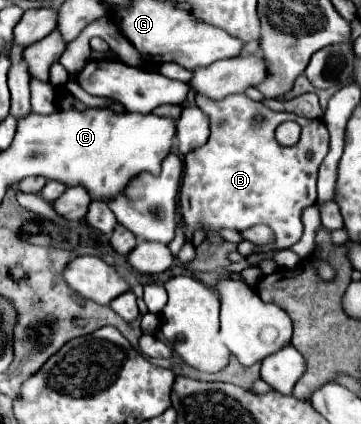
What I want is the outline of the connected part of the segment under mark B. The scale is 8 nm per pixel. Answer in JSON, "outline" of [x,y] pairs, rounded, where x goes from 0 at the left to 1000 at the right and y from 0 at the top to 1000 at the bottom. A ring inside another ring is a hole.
{"outline":[[[543,224],[543,248],[582,276],[582,304],[587,304],[587,314],[582,314],[582,328],[576,328],[576,337],[571,337],[565,347],[554,347],[554,351],[543,351],[543,356],[532,356],[532,361],[521,361],[521,366],[510,370],[510,413],[504,413],[504,441],[499,441],[499,493],[504,493],[504,507],[510,507],[510,517],[515,517],[515,531],[521,531],[526,540],[560,540],[560,545],[571,550],[571,564],[576,564],[576,554],[593,559],[609,540],[659,540],[659,545],[676,545],[676,540],[687,540],[687,535],[698,535],[698,531],[731,526],[731,531],[748,531],[748,535],[759,540],[759,550],[765,550],[765,573],[748,578],[748,583],[726,583],[726,587],[798,587],[798,583],[809,583],[814,573],[825,573],[831,559],[837,559],[837,517],[831,517],[831,512],[837,512],[837,493],[853,488],[853,483],[864,483],[864,479],[875,479],[881,394],[886,394],[892,375],[898,375],[903,361],[909,361],[909,304],[903,304],[903,295],[898,295],[886,281],[842,281],[842,276],[825,276],[825,271],[814,271],[814,267],[770,267],[770,262],[753,262],[753,257],[742,257],[731,243],[698,238],[698,233],[681,229],[681,224],[637,224],[637,229],[615,233],[615,238],[593,238],[593,233],[571,229],[571,224]],[[709,267],[720,267],[720,271],[731,276],[731,290],[726,290],[726,295],[704,295],[704,271],[709,271]],[[787,285],[820,285],[820,290],[837,300],[837,323],[831,323],[831,337],[825,337],[820,347],[787,347],[787,342],[765,337],[759,309],[765,309],[765,300],[770,300],[776,290],[787,290]]]}

